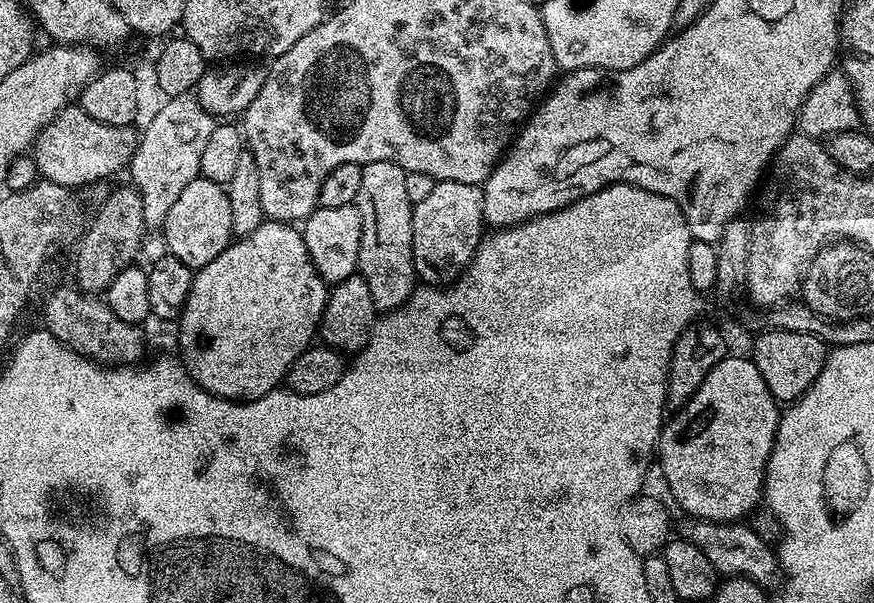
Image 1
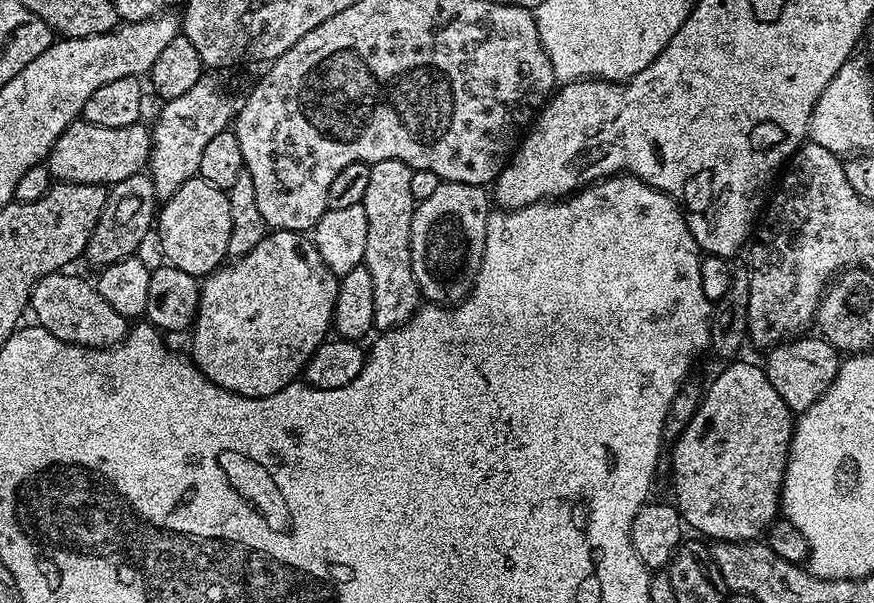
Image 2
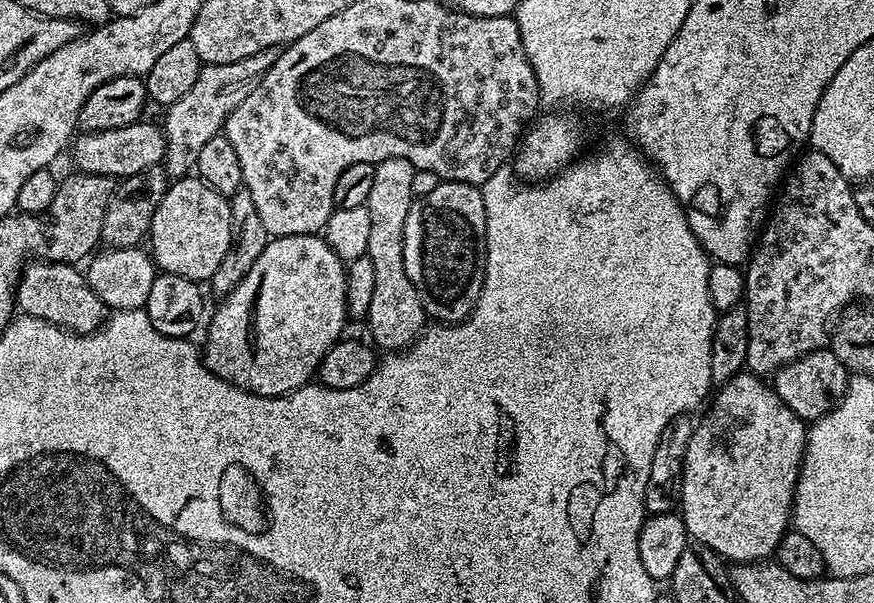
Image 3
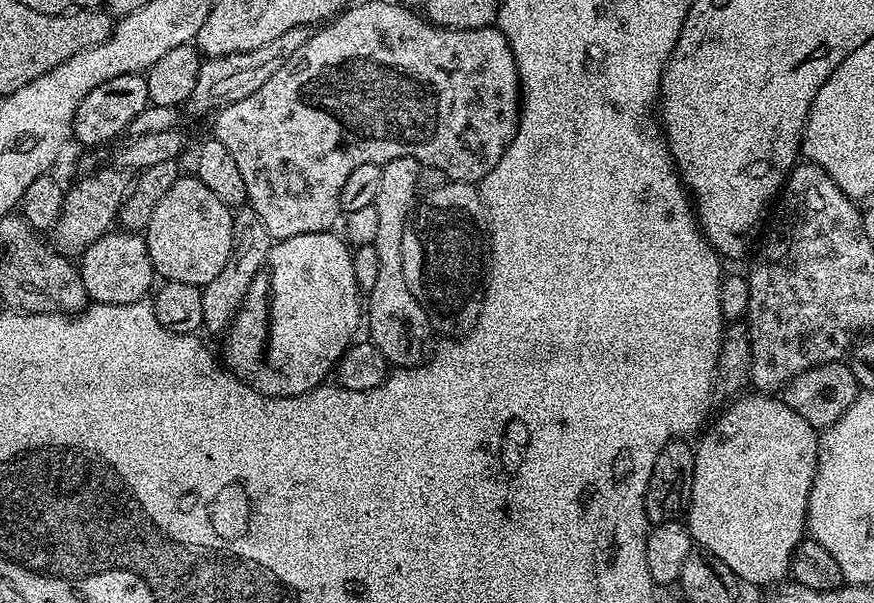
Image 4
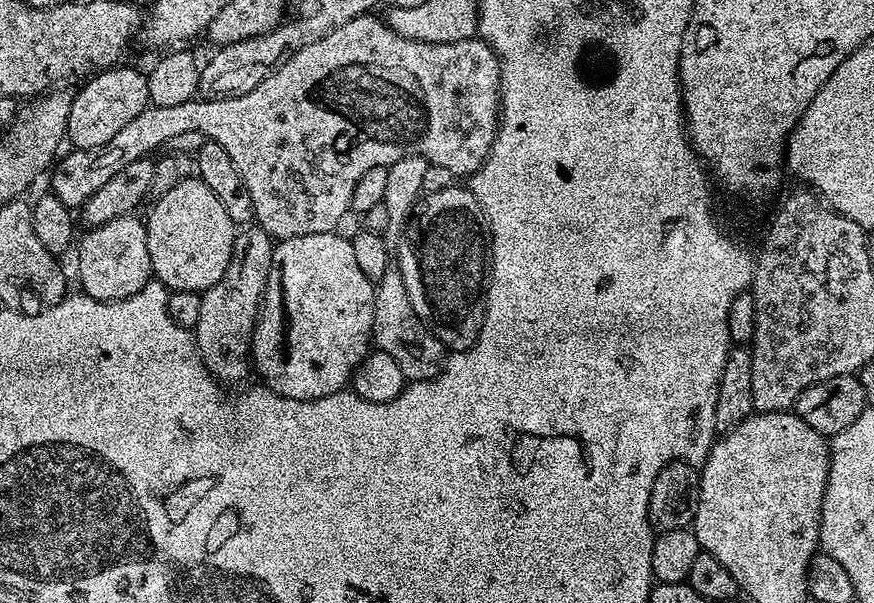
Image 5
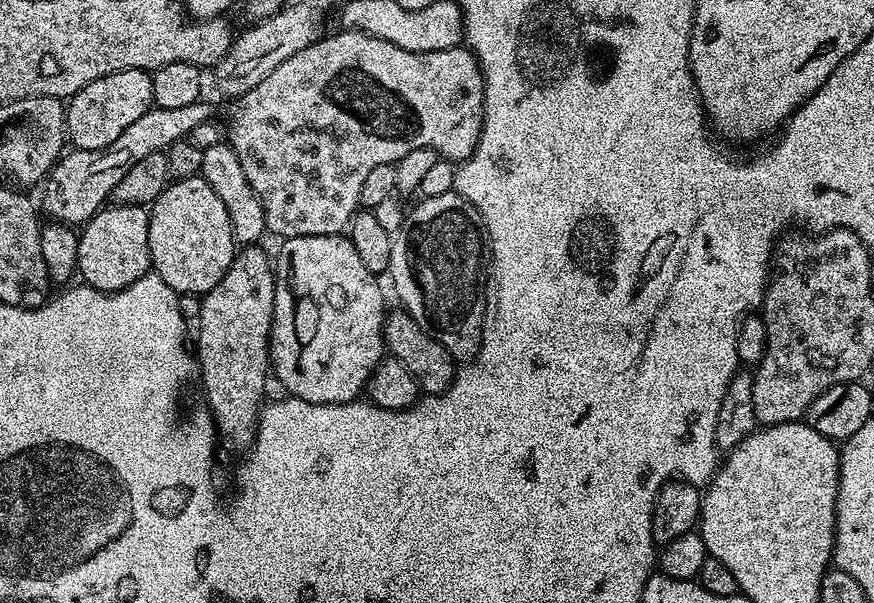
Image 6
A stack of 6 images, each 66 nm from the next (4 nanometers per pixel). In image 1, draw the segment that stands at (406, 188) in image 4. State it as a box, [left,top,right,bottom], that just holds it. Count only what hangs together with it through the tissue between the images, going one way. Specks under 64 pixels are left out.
[356,160,418,314]

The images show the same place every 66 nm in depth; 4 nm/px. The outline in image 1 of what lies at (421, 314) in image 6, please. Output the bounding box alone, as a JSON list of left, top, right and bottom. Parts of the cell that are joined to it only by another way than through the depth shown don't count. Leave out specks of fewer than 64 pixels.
[412,181,486,286]

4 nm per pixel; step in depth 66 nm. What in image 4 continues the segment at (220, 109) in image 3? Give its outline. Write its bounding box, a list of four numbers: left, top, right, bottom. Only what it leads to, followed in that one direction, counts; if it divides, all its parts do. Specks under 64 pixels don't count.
[186,27,310,116]

